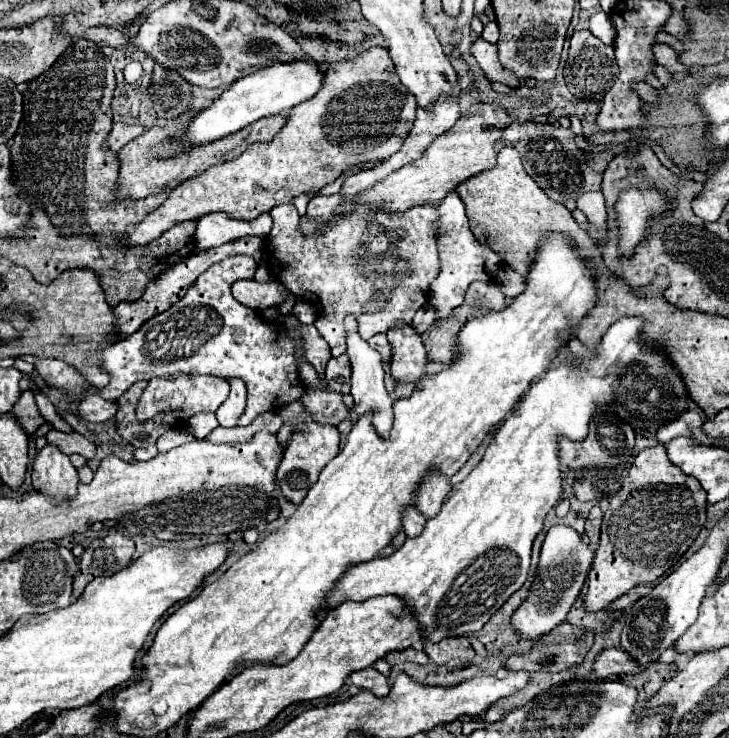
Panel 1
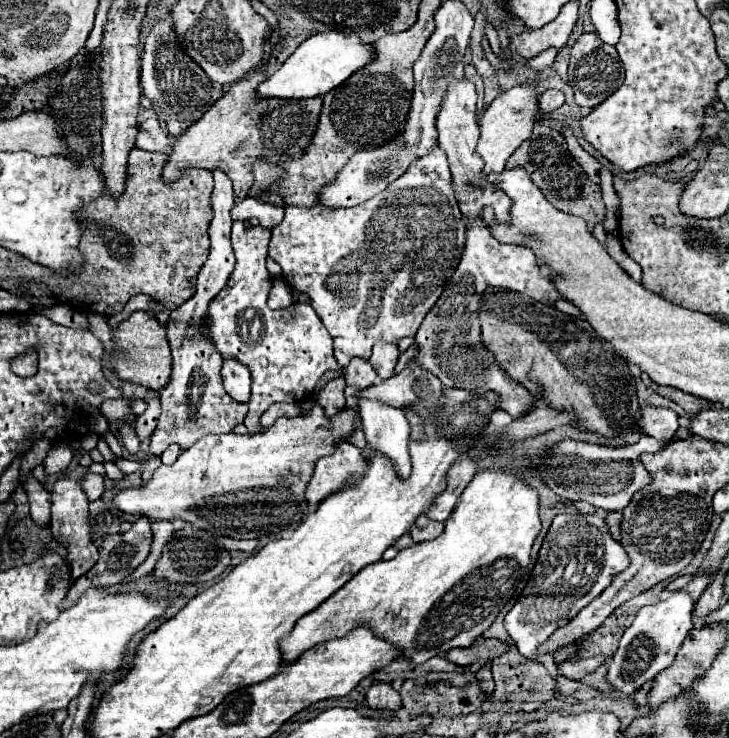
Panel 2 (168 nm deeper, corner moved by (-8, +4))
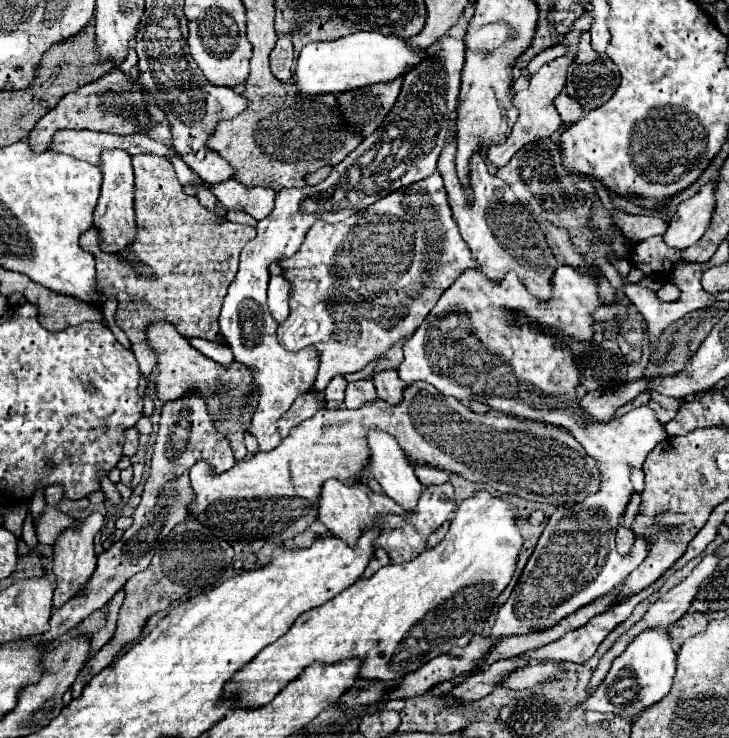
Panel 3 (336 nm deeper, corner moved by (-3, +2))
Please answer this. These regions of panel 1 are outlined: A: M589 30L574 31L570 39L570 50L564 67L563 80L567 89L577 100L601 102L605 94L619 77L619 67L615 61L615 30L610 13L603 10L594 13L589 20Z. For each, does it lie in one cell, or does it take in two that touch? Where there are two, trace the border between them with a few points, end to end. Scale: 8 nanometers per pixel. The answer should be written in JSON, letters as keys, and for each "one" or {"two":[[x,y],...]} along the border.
{"A":{"two":[[589,29],[597,38],[612,46]]}}

